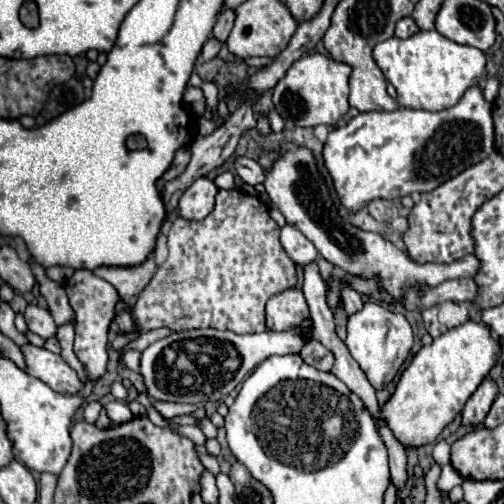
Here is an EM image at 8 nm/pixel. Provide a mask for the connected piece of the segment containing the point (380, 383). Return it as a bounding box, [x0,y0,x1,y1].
[346,302,412,390]

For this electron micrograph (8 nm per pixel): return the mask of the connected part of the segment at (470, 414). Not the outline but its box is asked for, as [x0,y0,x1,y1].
[462,378,498,426]

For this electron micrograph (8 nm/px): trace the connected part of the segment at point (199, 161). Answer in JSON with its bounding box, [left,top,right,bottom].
[162,102,256,220]

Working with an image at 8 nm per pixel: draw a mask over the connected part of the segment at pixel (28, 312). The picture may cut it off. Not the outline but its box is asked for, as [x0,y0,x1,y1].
[24,304,56,340]

